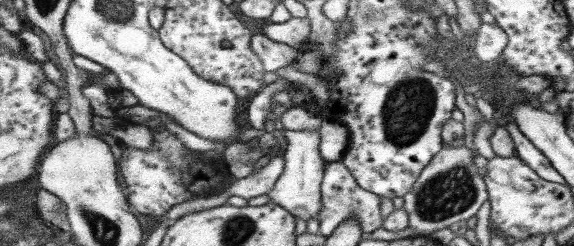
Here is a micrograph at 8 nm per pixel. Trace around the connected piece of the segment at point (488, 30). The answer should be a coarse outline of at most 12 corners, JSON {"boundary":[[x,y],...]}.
{"boundary":[[484,23],[474,52],[480,61],[501,58],[508,33],[498,23]]}

